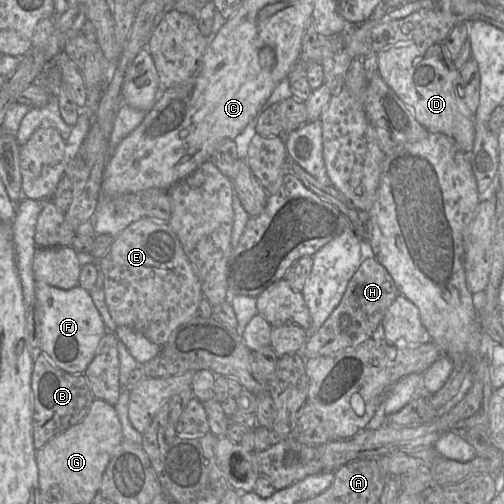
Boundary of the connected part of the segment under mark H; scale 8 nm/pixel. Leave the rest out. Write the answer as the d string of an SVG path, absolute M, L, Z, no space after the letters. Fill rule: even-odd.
M365 256L349 280L339 305L319 330L307 338L300 353L305 359L332 356L377 336L386 311L399 294L385 267L374 256Z

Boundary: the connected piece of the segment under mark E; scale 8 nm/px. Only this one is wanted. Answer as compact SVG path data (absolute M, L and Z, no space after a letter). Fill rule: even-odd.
M143 217L136 222L131 223L127 226L117 237L115 237L114 242L108 251L108 253L102 257L98 262L98 267L104 276L104 292L105 300L110 312L111 317L115 321L116 325L128 326L143 335L145 335L149 340L162 346L170 337L171 333L181 324L189 321L198 313L199 303L203 297L200 282L195 273L194 267L190 263L188 257L186 256L182 245L173 232L169 225L169 222L156 221L148 217Z

